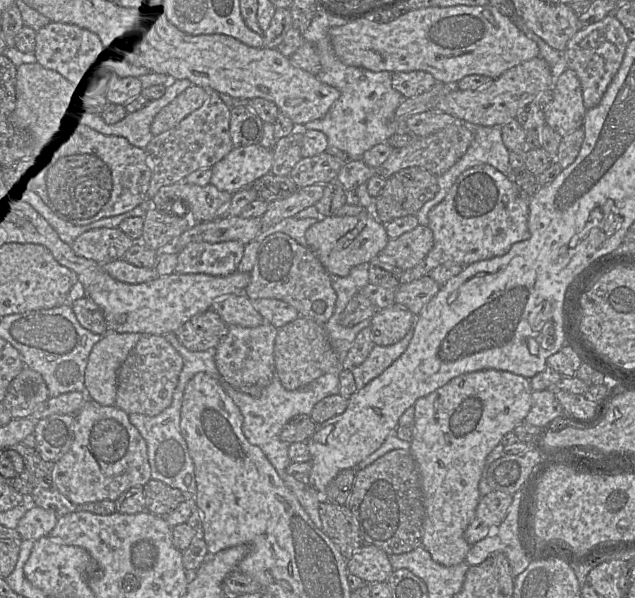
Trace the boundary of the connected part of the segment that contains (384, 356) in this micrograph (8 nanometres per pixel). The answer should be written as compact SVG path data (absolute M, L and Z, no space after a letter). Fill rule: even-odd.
M413 328L400 341L389 346L374 345L367 359L360 365L350 368L355 379L356 389L362 389L374 378L382 374L407 349L413 337Z

